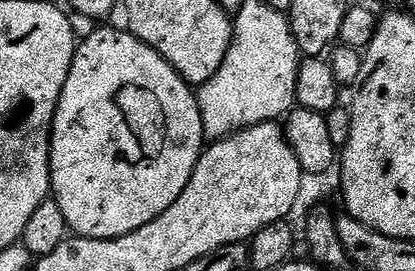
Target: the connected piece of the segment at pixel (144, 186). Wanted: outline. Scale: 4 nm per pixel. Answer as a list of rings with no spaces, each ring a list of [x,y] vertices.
[[[98,27],[96,32],[78,43],[77,53],[71,62],[71,70],[67,74],[67,82],[63,86],[63,94],[57,103],[53,134],[49,137],[49,183],[52,199],[57,201],[59,210],[63,210],[63,218],[67,218],[70,233],[86,236],[92,240],[114,240],[126,236],[147,226],[147,222],[159,218],[159,214],[163,214],[163,210],[167,210],[167,206],[171,206],[171,202],[175,202],[175,198],[183,194],[206,144],[207,137],[199,110],[197,92],[181,77],[181,73],[150,44],[143,43],[132,31],[120,32],[117,28]]]

